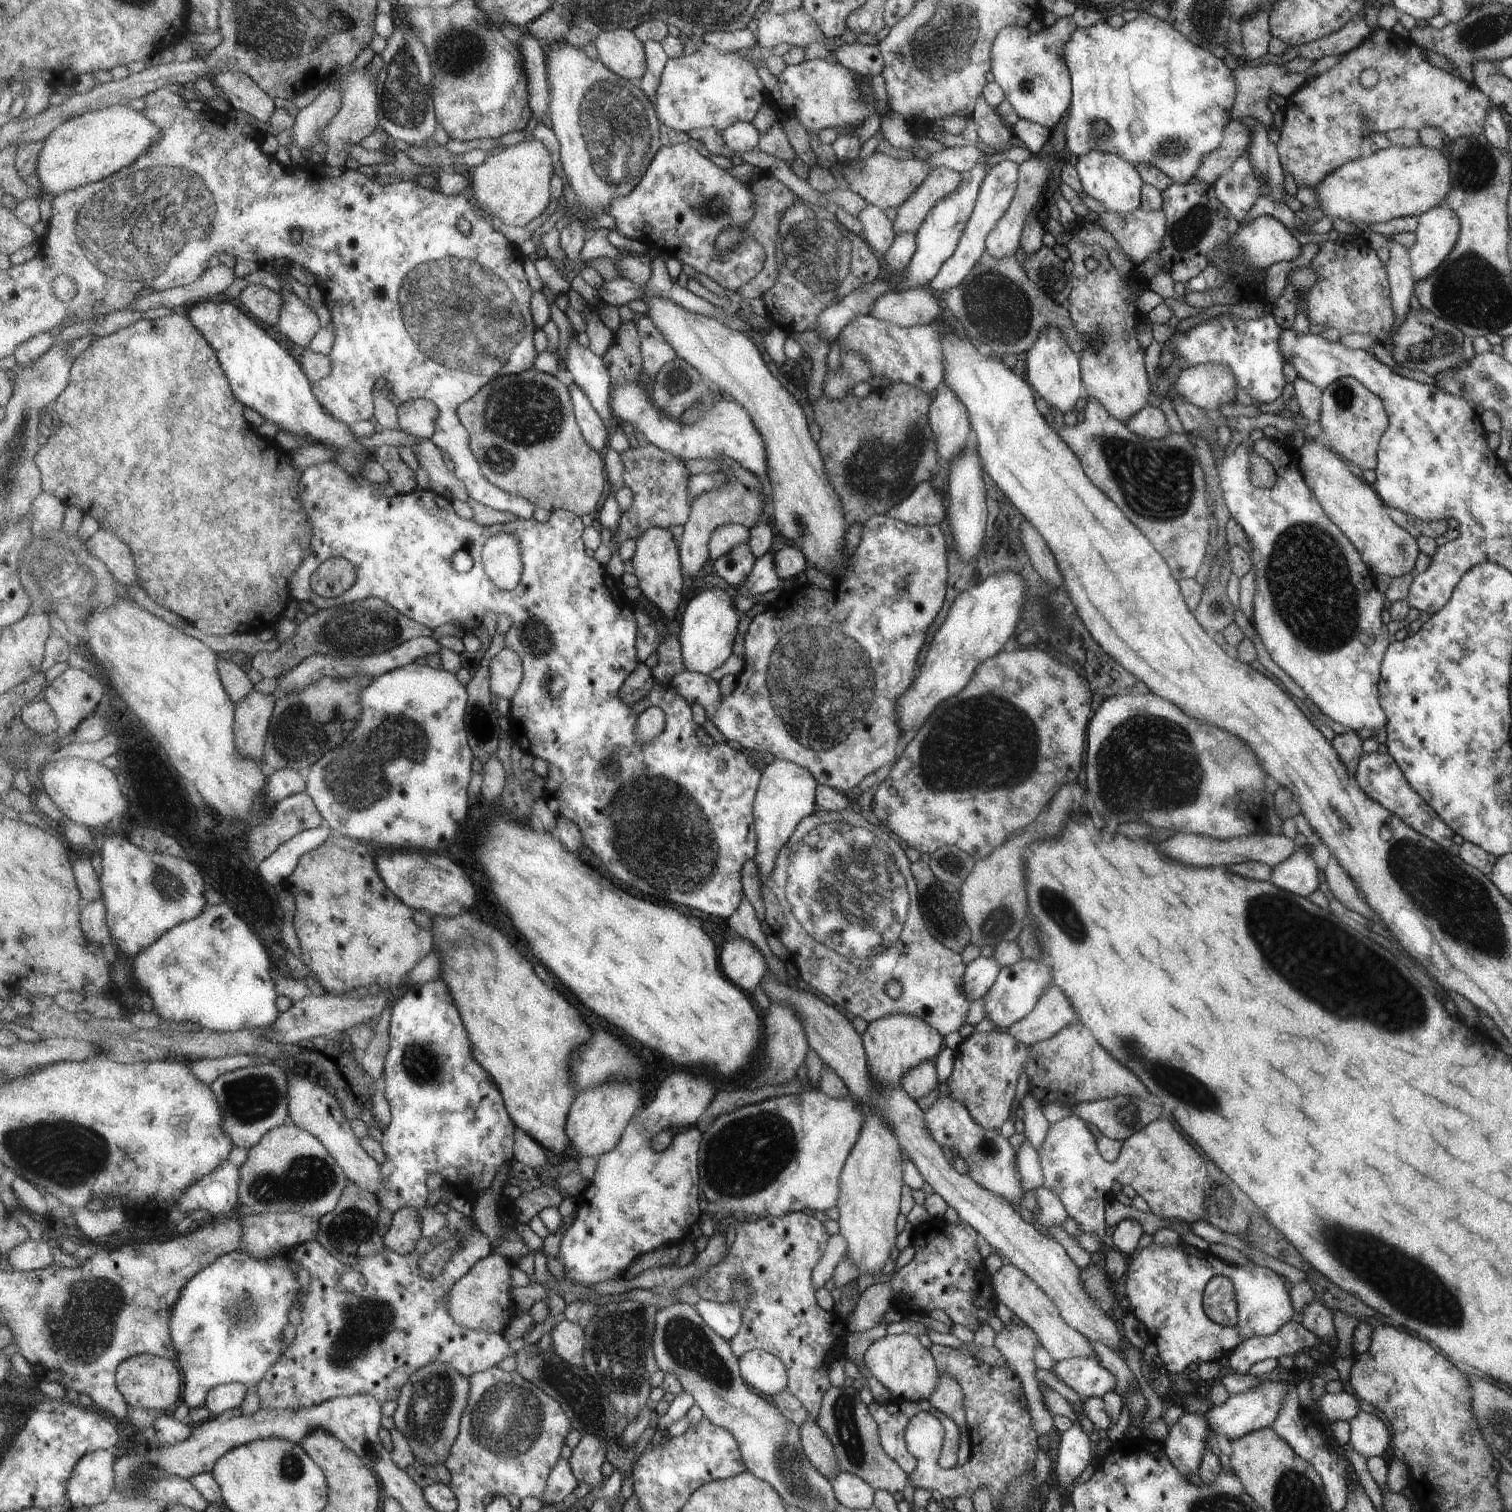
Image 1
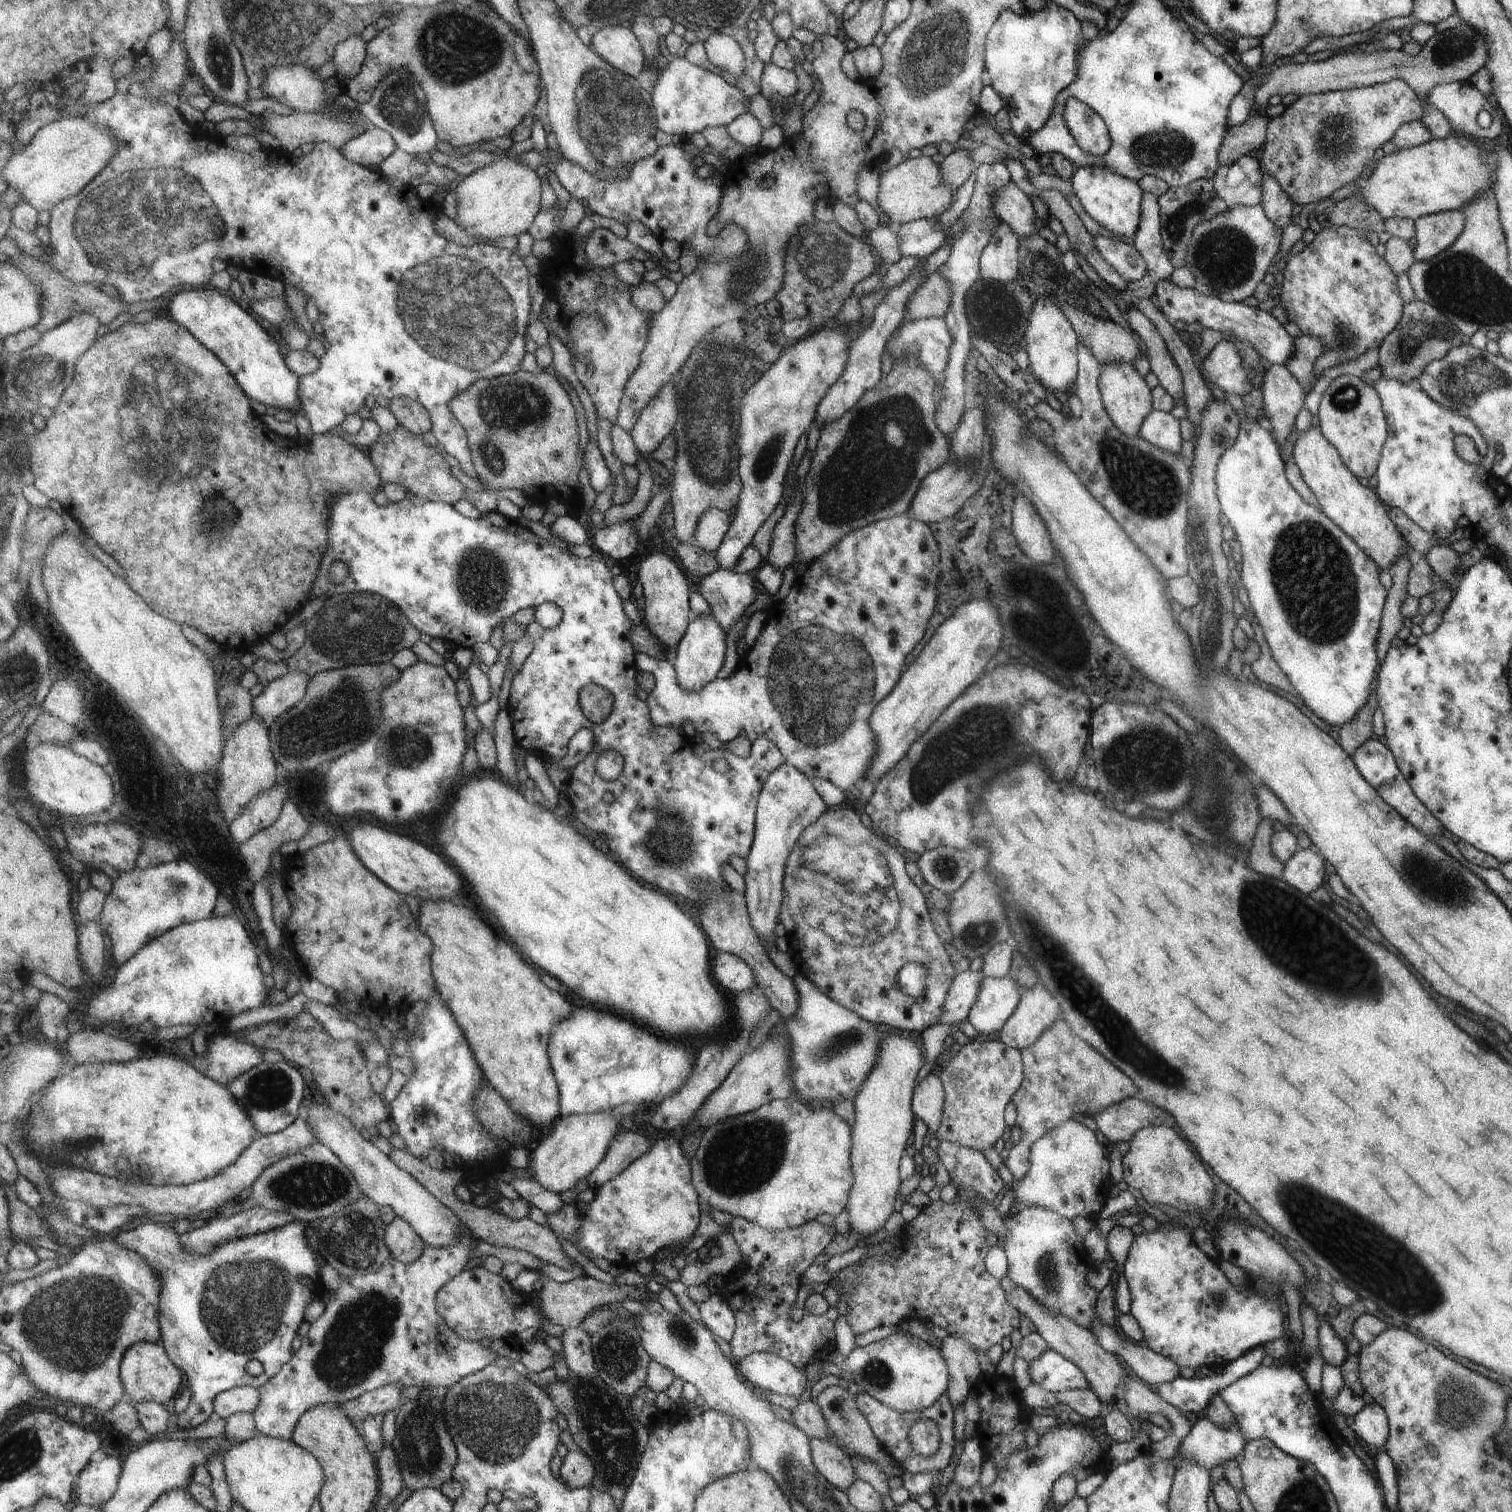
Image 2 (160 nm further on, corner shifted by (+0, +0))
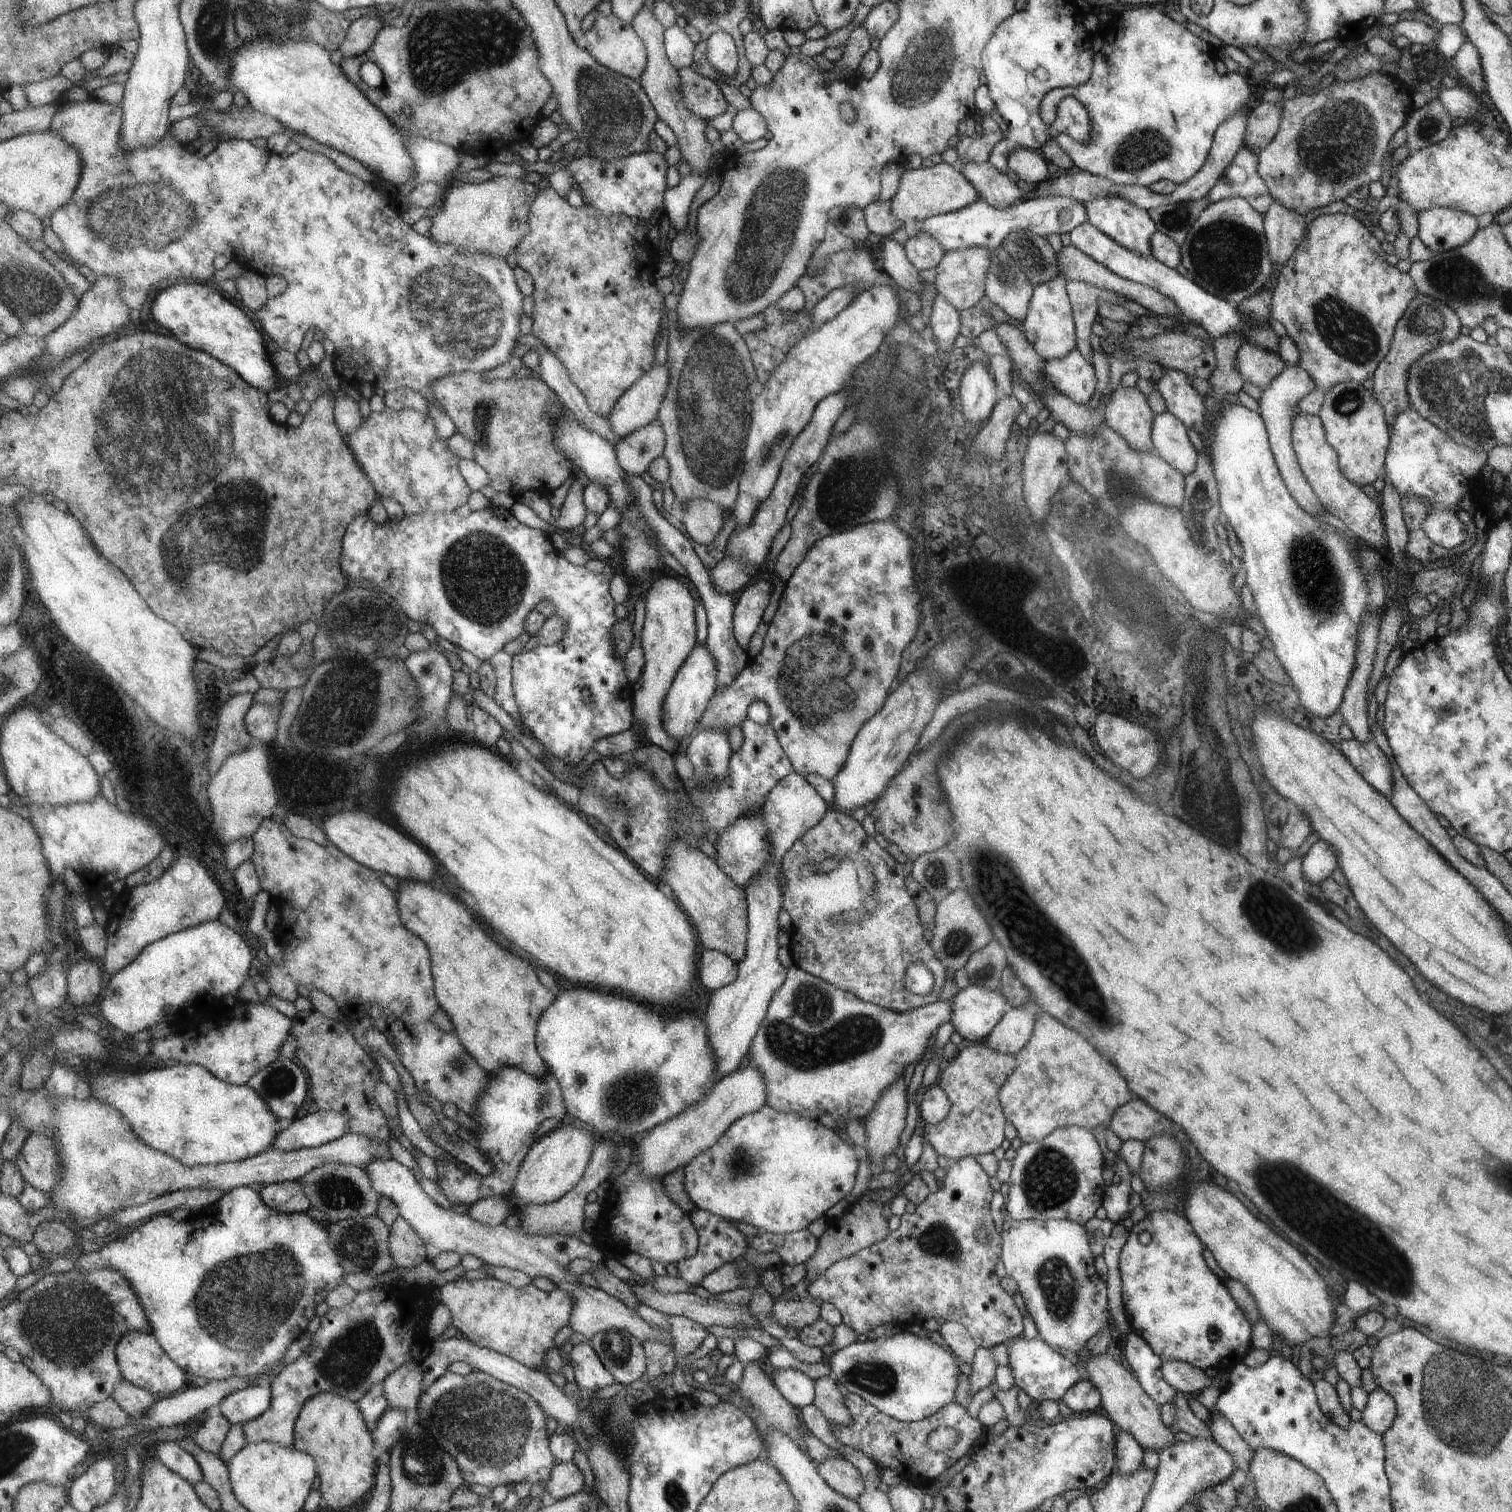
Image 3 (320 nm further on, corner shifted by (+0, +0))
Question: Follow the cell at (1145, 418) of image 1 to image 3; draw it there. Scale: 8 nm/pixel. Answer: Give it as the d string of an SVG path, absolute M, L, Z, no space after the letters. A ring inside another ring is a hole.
M1169 411L1155 415L1151 430L1153 453L1183 476L1189 474L1196 465L1196 451L1187 434L1186 426Z

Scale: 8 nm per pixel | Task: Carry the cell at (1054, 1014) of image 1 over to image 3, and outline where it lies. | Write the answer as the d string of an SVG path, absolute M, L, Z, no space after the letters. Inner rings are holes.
M1033 1000L1010 1008L986 1036L984 1045L995 1052L1014 1055L1030 1040L1030 1030L1038 1012L1039 1008Z

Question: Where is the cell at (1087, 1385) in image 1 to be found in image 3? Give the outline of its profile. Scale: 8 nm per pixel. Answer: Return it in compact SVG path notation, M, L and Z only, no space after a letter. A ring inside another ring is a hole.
M1017 1337L1005 1342L1008 1366L1012 1372L1014 1383L1018 1389L1023 1390L1033 1400L1039 1401L1056 1401L1061 1399L1070 1386L1073 1386L1079 1377L1075 1366L1063 1357L1054 1348L1051 1348L1046 1342L1037 1337L1026 1339Z

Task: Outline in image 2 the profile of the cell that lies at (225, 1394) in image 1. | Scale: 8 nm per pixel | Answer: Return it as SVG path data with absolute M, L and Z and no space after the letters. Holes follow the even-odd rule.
M248 1385L237 1386L220 1393L214 1401L214 1412L220 1418L228 1420L235 1414L251 1412L257 1409L261 1402L261 1393L259 1389Z

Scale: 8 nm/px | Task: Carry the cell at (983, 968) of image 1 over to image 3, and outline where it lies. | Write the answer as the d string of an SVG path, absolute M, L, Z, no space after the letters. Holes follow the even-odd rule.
M789 965L786 977L770 998L766 1013L751 1037L746 1052L748 1064L761 1071L766 1082L766 1104L773 1110L795 1113L810 1121L826 1112L833 1119L858 1120L874 1110L880 1095L899 1079L907 1064L917 1064L930 1041L930 1034L939 1024L949 1021L950 1014L950 1000L898 1013L863 1002L849 991L842 991L801 967Z

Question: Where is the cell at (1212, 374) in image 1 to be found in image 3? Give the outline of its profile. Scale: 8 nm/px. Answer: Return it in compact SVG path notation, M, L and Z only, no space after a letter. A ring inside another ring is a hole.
M1243 343L1236 352L1236 369L1241 378L1258 387L1266 387L1287 366L1275 351Z

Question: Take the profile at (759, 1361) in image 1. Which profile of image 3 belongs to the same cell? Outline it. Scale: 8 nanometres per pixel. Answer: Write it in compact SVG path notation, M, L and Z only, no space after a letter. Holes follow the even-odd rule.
M773 1367L771 1380L794 1407L800 1409L813 1402L814 1382L800 1371Z

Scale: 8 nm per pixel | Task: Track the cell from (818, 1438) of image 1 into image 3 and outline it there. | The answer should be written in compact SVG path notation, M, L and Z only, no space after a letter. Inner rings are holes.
M827 1459L820 1461L817 1469L827 1484L845 1498L855 1501L867 1488L859 1470L849 1461Z

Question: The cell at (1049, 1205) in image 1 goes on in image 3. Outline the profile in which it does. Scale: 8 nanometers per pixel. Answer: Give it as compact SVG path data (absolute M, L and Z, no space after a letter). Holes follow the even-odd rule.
M1005 1215L1000 1231L1000 1259L1005 1274L1015 1279L1037 1334L1051 1348L1077 1354L1083 1345L1109 1324L1105 1286L1093 1268L1085 1229L1059 1220L1020 1220Z

